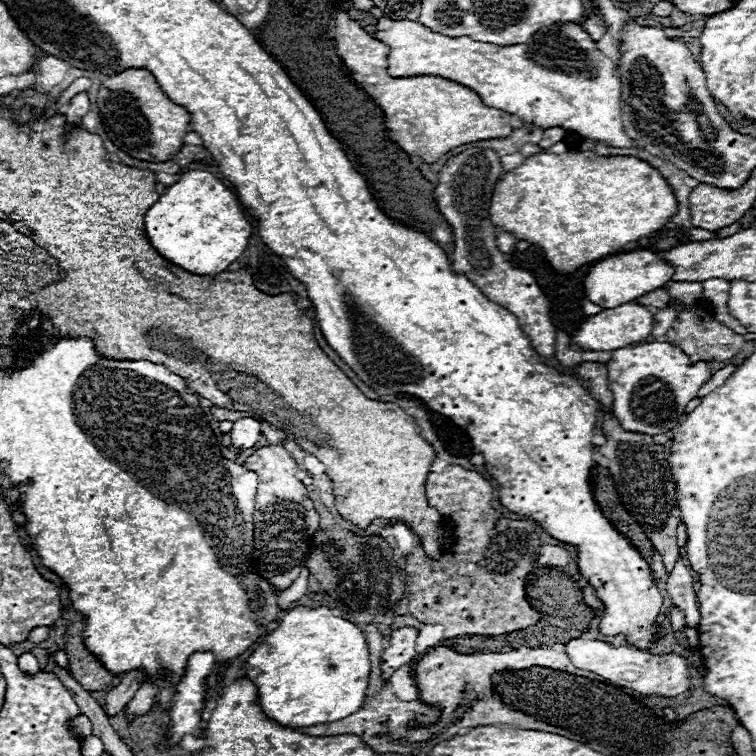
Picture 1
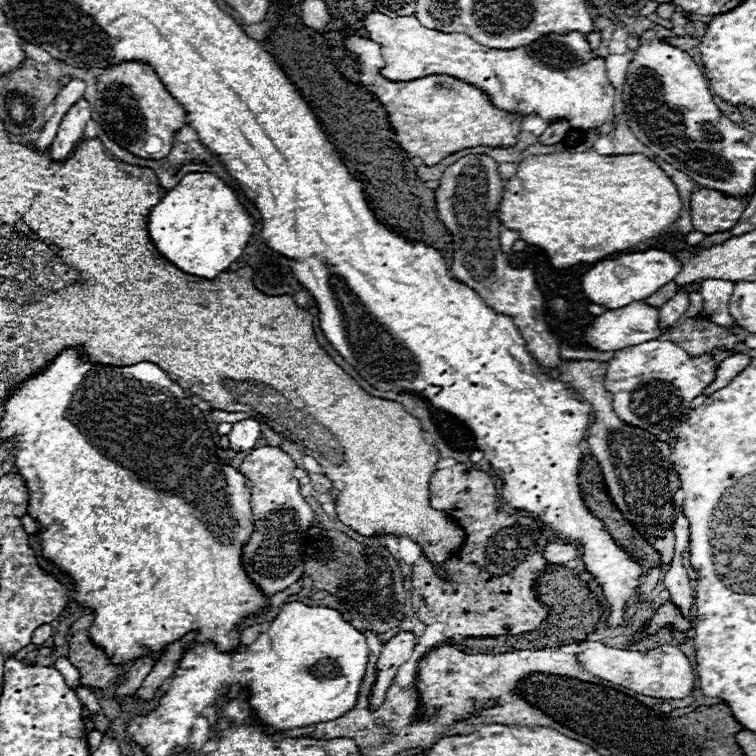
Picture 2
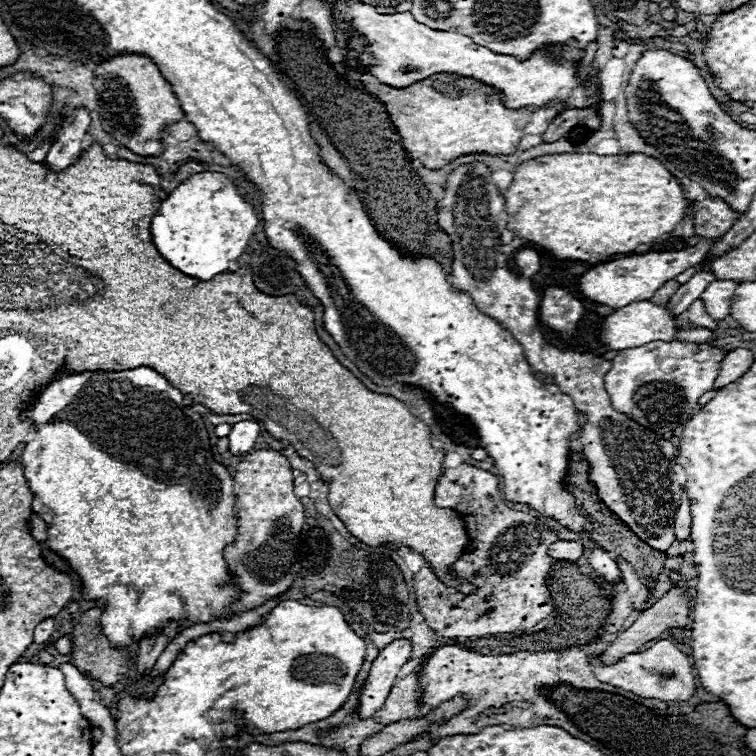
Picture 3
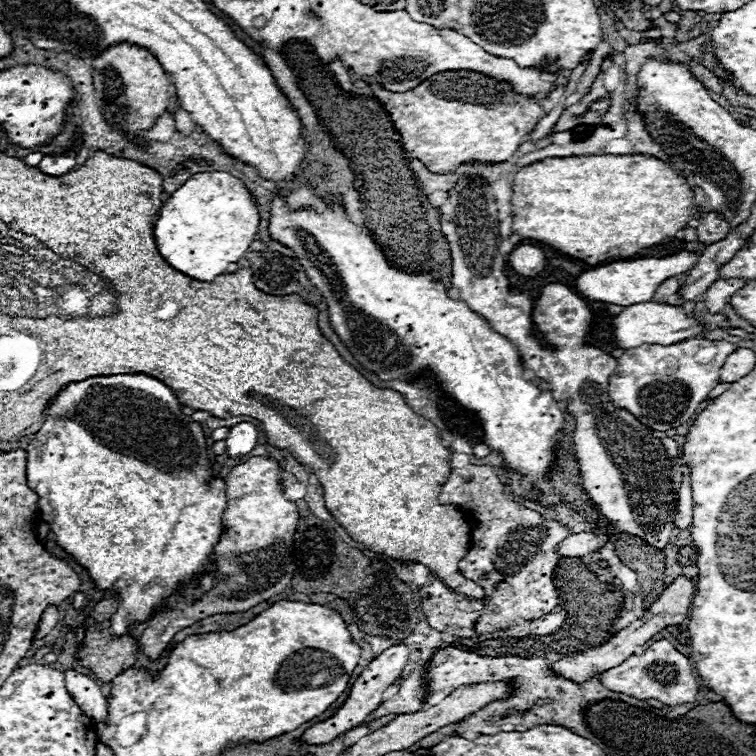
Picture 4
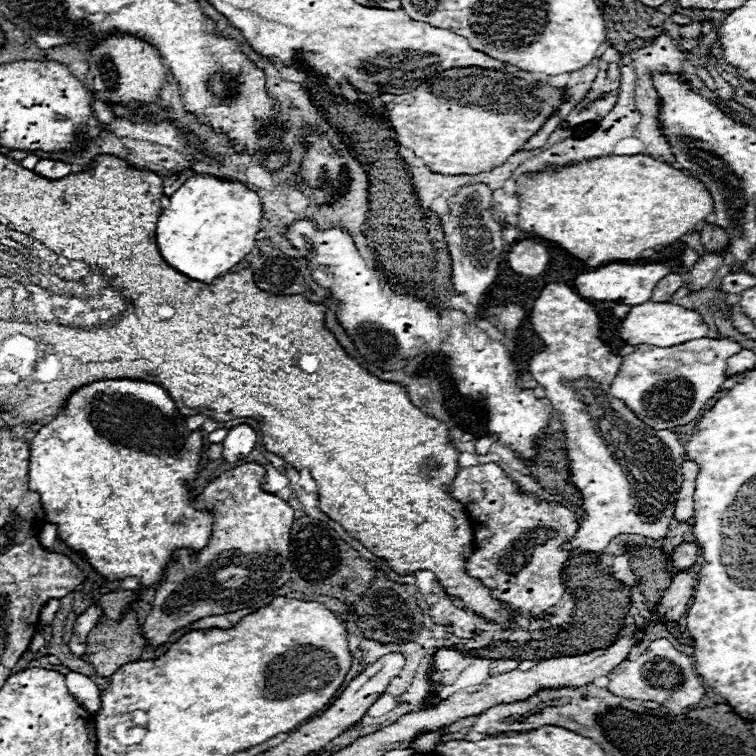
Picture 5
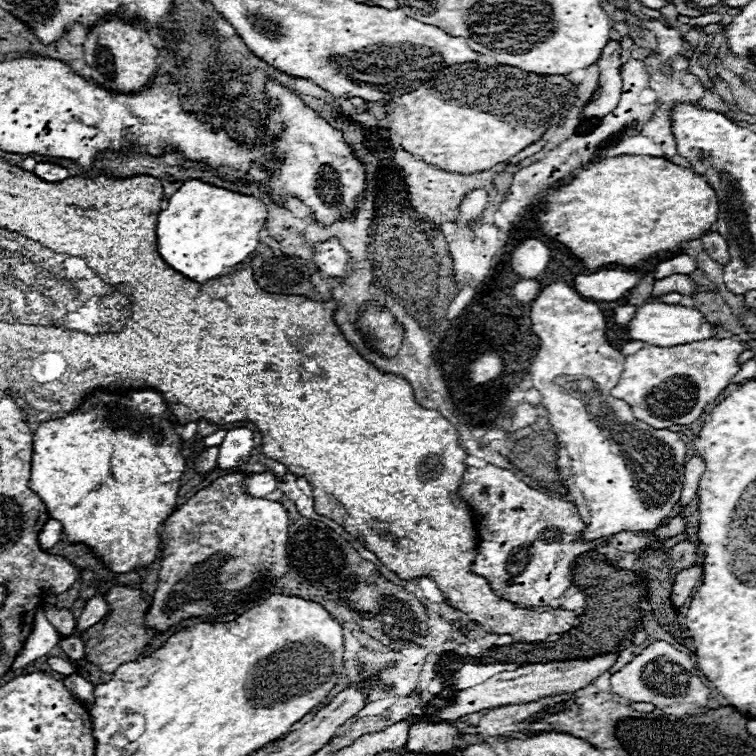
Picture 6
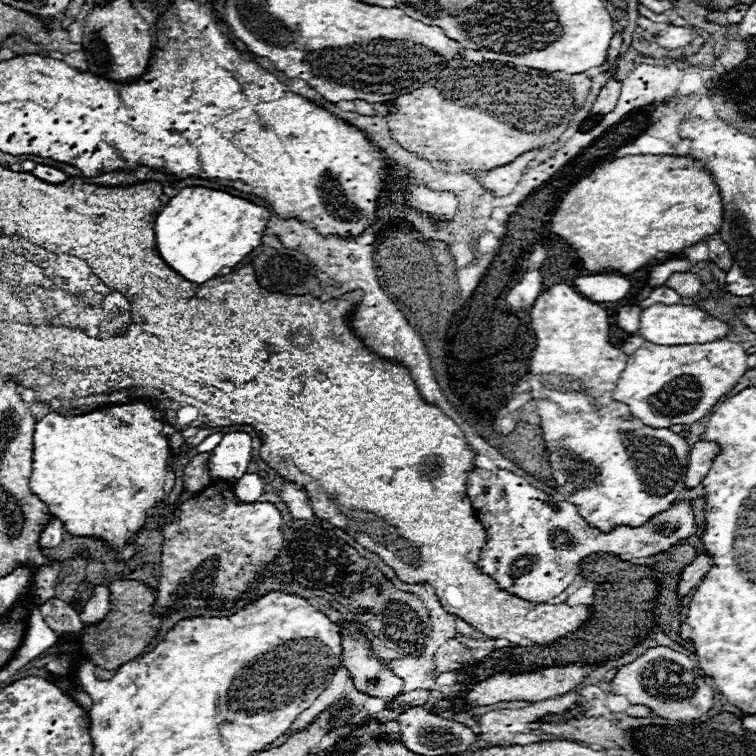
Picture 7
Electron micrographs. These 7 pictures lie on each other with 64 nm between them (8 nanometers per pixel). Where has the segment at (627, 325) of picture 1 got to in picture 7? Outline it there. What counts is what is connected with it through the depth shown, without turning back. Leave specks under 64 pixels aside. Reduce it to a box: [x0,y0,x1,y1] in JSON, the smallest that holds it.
[636,304,730,346]

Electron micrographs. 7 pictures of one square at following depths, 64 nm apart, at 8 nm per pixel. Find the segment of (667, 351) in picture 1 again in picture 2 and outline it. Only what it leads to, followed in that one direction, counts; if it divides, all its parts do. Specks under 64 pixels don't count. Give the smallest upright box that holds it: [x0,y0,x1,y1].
[604,340,716,434]

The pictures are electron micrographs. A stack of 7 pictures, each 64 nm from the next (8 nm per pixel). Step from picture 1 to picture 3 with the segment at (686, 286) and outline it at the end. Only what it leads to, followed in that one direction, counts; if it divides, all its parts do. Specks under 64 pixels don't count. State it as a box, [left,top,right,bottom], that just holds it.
[688,298,718,330]

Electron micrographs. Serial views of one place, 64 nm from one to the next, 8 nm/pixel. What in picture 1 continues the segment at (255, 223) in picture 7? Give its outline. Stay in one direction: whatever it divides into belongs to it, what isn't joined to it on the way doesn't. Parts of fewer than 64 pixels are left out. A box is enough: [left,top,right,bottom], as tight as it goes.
[144,170,252,276]

